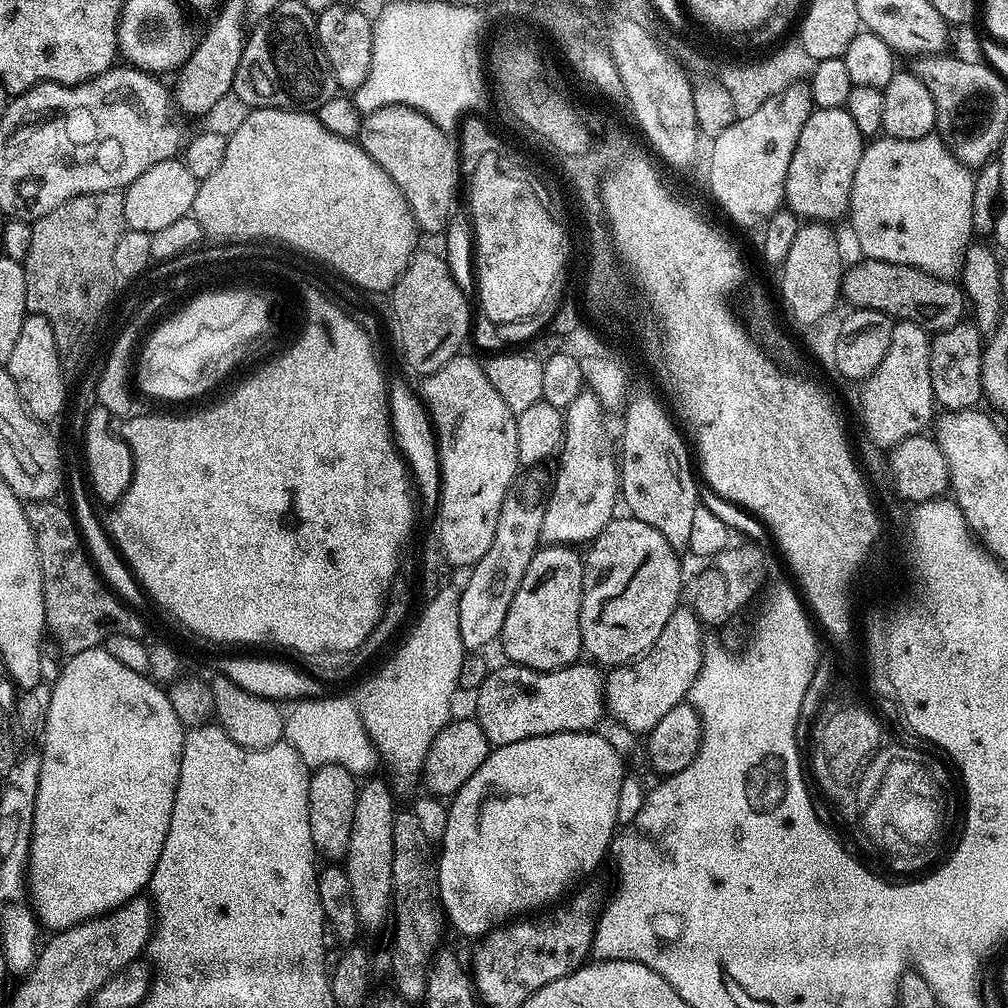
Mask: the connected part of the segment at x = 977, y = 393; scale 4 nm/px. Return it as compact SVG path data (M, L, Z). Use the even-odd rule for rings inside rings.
M961 322L946 332L937 332L932 342L932 380L935 403L950 412L975 409L984 396L982 362L986 347L985 337L972 322Z

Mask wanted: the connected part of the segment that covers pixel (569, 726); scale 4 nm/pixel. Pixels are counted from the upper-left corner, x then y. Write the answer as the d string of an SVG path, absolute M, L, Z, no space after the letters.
M577 662L553 672L539 672L533 668L523 668L520 664L505 663L505 668L493 667L486 682L474 693L476 712L474 719L480 723L489 745L501 748L510 742L522 742L522 738L534 738L559 732L591 732L606 716L605 681L606 676L595 663Z

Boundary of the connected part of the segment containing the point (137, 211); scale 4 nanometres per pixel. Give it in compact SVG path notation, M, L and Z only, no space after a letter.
M173 158L150 166L146 174L138 174L138 178L123 189L125 225L131 231L149 234L171 226L177 218L191 213L197 187L198 181L190 174L183 159Z

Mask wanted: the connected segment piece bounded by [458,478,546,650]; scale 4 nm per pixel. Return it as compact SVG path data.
M517 479L506 494L502 510L498 516L498 530L494 534L494 542L490 542L490 550L482 554L482 558L467 573L468 581L460 588L460 609L458 610L458 630L462 634L465 649L484 650L488 643L495 641L502 630L502 622L506 622L506 610L510 610L510 602L514 602L514 594L518 594L518 586L522 586L522 574L526 574L526 566L534 558L541 547L540 531L546 503L546 488L536 480Z

